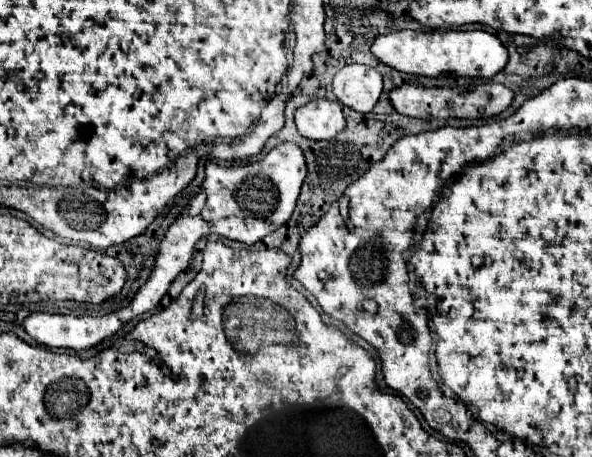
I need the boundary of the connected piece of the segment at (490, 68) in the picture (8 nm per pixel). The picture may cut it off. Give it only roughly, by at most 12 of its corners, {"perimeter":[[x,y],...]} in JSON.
{"perimeter":[[393,31],[371,53],[407,75],[493,77],[487,31]]}

